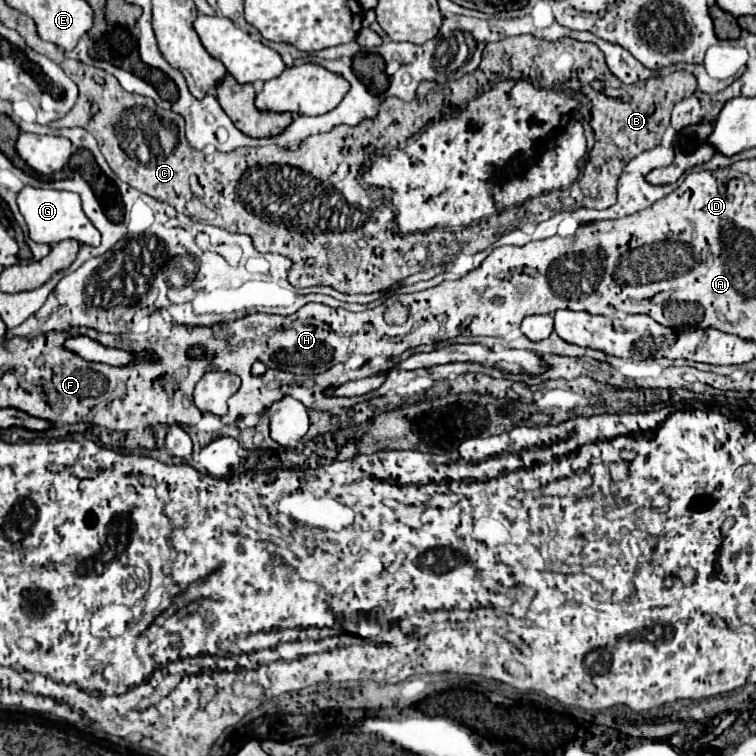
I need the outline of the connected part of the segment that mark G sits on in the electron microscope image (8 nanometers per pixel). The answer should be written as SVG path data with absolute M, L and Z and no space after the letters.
M23 187L17 205L21 215L27 221L29 227L29 237L35 243L47 243L47 245L57 245L59 241L65 239L75 239L81 245L89 247L99 247L101 243L101 233L93 227L93 223L87 219L87 215L81 209L81 199L77 193L69 191L55 191L55 189L35 189L35 187Z

